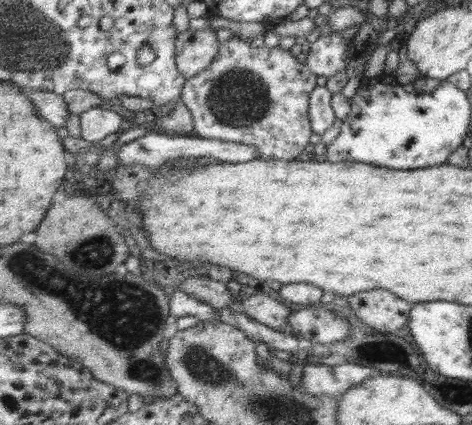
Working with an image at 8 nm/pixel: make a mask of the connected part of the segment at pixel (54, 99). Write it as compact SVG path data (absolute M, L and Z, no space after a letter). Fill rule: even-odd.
M30 87L24 88L25 94L37 105L38 113L56 127L66 126L70 112L63 95L54 92L39 91Z

